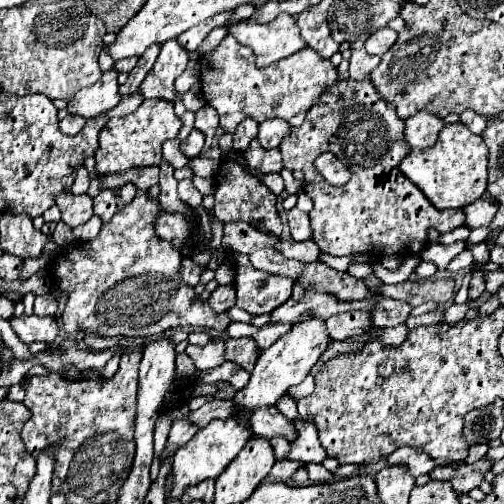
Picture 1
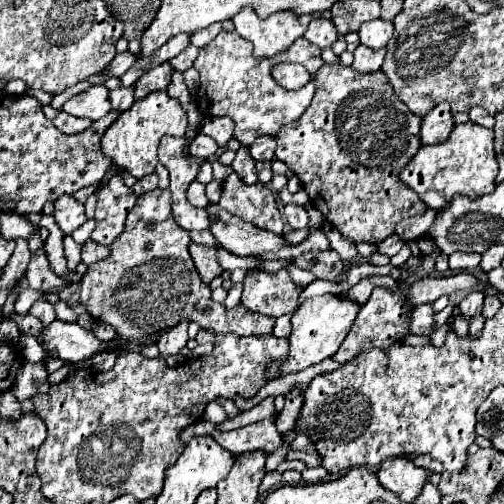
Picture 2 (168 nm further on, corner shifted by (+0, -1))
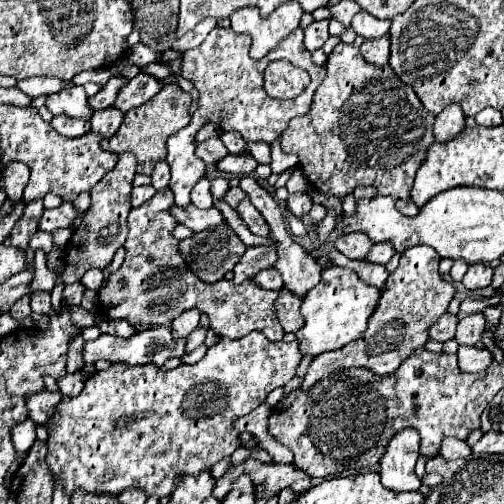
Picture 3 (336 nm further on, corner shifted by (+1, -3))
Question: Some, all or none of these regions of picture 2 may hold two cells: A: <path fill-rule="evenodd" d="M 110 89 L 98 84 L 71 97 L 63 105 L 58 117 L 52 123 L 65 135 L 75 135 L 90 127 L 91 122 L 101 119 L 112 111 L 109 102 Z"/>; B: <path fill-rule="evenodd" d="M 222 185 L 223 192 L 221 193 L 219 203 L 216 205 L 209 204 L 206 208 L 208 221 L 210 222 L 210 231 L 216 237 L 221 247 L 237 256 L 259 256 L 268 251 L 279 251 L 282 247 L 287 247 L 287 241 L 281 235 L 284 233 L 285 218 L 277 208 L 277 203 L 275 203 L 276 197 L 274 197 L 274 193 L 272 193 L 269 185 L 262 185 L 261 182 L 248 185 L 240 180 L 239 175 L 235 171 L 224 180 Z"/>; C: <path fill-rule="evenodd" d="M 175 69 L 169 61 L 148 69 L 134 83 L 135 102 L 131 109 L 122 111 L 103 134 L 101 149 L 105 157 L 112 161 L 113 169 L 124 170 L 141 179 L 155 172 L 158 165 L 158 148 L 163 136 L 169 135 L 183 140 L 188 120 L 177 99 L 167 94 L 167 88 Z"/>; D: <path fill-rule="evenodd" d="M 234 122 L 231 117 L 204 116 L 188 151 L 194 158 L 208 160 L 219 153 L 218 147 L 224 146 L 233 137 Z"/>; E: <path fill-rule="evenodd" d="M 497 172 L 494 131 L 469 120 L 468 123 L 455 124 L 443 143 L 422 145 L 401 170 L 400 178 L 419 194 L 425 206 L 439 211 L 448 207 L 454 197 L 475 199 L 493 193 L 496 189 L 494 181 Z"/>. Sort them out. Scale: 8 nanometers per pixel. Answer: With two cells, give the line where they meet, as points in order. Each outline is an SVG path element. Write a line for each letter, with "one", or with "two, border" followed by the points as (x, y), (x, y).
A: two, border (62, 110), (74, 116), (89, 118), (92, 121)
B: two, border (218, 204), (221, 208), (225, 208), (245, 221), (280, 235)
C: two, border (165, 92), (163, 90), (155, 90), (135, 100)
D: two, border (198, 131), (208, 135), (218, 146)
E: one

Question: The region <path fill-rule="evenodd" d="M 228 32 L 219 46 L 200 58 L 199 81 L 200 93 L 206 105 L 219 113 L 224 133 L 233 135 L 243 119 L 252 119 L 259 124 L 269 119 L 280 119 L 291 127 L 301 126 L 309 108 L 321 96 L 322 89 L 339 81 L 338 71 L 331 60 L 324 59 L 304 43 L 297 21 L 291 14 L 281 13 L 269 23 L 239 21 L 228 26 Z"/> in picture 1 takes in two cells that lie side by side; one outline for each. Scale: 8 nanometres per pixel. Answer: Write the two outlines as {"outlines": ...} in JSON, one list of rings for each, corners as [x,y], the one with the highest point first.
{"outlines":[[[[287,13],[279,14],[275,20],[269,23],[259,23],[257,21],[239,21],[228,26],[228,32],[243,46],[249,46],[256,56],[256,66],[265,67],[274,61],[287,58],[295,52],[299,52],[306,46],[301,36],[299,26],[294,16]]],[[[228,34],[219,46],[200,58],[200,93],[206,105],[219,113],[224,133],[233,135],[243,119],[252,119],[259,124],[280,119],[291,127],[298,127],[303,124],[311,105],[321,96],[322,89],[339,81],[338,71],[331,63],[306,45],[294,55],[258,67],[253,50]]]]}

